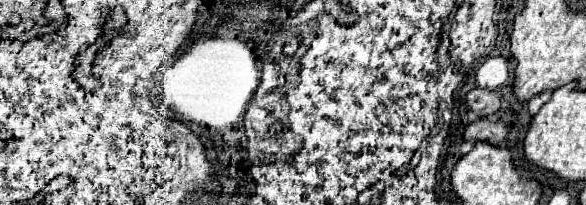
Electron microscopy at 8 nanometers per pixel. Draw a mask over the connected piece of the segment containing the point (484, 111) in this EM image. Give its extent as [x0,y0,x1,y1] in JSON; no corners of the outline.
[466,89,500,117]

